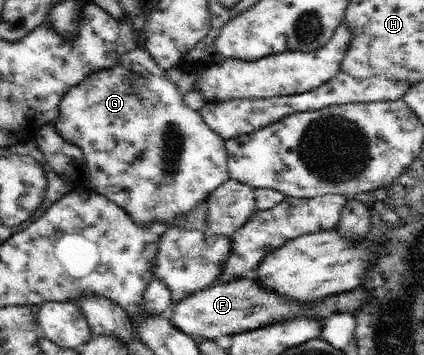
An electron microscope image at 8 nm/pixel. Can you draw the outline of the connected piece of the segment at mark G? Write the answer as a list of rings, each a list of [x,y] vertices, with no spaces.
[[[145,49],[124,53],[113,69],[96,71],[71,88],[59,109],[54,130],[83,152],[90,188],[117,204],[140,228],[154,223],[174,226],[177,218],[188,215],[229,179],[226,141],[205,124],[198,111],[187,107],[179,88]]]

